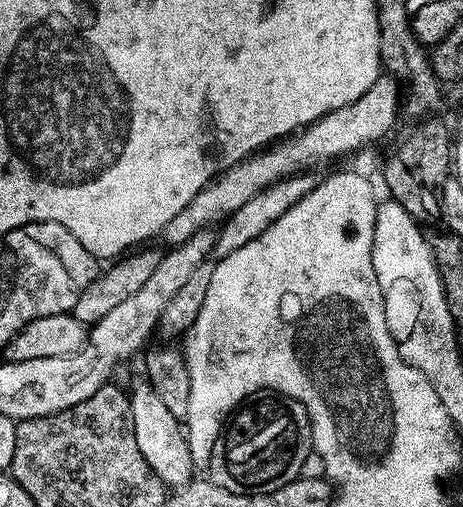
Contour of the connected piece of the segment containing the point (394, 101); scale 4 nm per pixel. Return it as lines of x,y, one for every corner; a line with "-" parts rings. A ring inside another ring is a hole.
392,76
378,77
375,83
371,83
371,87
367,87
367,91
363,91
363,95
359,95
359,99
355,99
355,103
347,103
343,107
332,109
313,124
306,125
304,129
270,144
214,177
208,185
202,187
199,195
195,195
195,199
191,199
187,207
183,207
183,211
179,211
179,215
175,215
175,219
171,219
171,223
167,223
163,231
166,246
181,245
187,239
191,239
195,231
216,226
239,207
243,207
243,203
247,203
247,199
251,199
259,191
276,181
281,181
284,177
292,177
316,166
313,165
316,161
345,157
348,153
387,136
389,128
397,121
397,109
399,113
403,105
403,93
400,88
397,90
396,84
398,85
398,82

